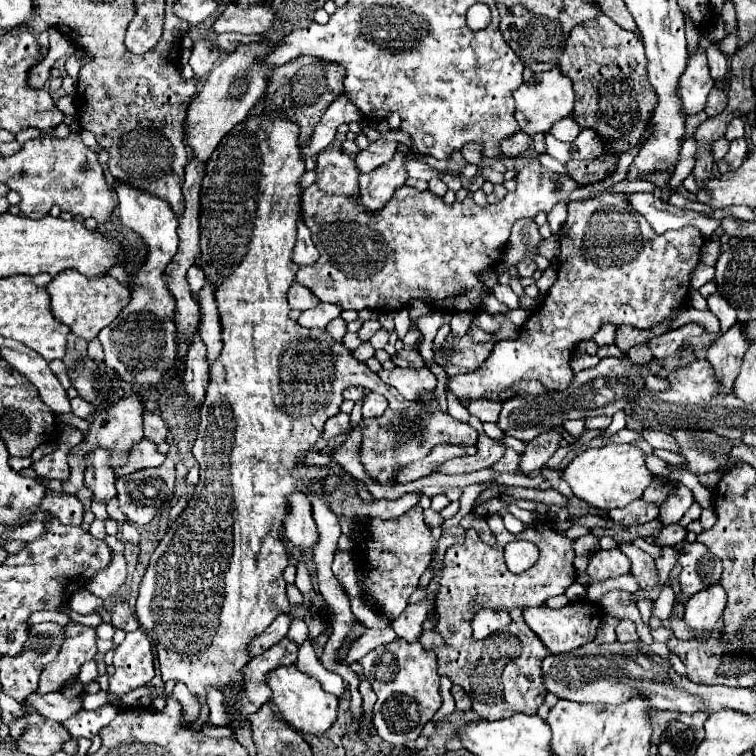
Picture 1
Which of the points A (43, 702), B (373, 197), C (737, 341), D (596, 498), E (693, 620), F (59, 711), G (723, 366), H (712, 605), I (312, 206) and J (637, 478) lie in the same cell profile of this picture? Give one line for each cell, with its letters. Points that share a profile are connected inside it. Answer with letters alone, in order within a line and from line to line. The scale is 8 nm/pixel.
A F
B
C G
D J
E H
I

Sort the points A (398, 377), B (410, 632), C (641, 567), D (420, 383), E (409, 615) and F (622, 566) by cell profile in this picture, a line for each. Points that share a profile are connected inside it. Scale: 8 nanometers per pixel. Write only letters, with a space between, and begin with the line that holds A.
A D
B E
C
F

